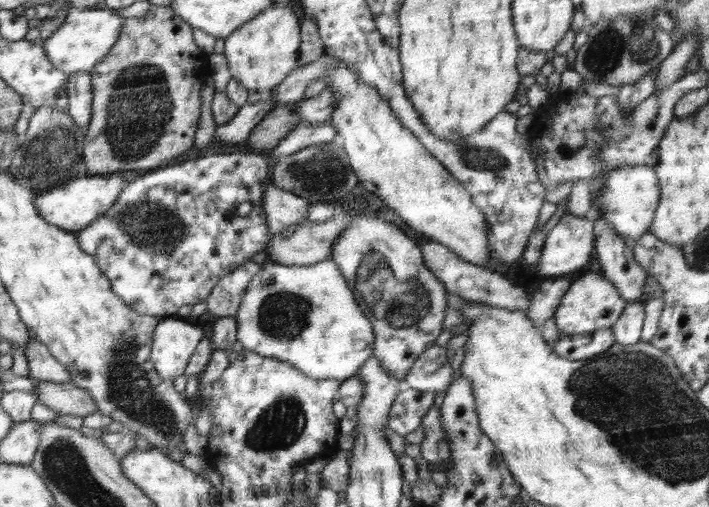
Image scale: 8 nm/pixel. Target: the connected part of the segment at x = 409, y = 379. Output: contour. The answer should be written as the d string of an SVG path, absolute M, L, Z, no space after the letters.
M433 345L414 360L404 376L403 385L422 392L444 392L454 380L450 363L448 348Z

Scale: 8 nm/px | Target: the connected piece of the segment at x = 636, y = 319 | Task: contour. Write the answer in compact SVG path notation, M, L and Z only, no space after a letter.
M644 301L627 303L618 320L611 326L615 345L632 346L640 341L644 324Z

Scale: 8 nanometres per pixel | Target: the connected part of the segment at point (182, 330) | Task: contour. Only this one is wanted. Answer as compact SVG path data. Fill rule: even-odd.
M175 316L161 318L154 331L150 356L158 376L168 381L182 376L204 338L200 326Z

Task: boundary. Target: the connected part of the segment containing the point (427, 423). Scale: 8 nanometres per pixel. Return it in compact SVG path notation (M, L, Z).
M434 406L430 408L422 418L422 426L425 430L425 438L419 444L422 458L434 470L448 470L450 467L450 446L444 440L442 422L440 422L440 408Z

